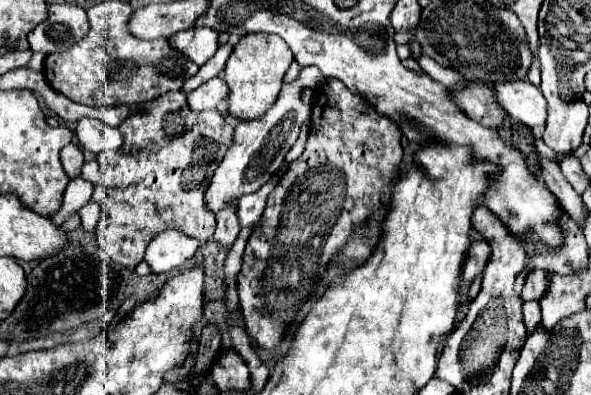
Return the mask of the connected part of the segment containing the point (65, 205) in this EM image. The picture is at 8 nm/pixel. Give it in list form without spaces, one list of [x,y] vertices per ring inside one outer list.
[[[80,176],[74,178],[74,180],[70,180],[70,184],[66,186],[66,192],[64,192],[64,202],[62,202],[60,210],[52,216],[52,222],[60,226],[68,216],[72,216],[74,212],[78,212],[84,204],[90,202],[92,190],[94,190],[94,184],[86,182]]]

